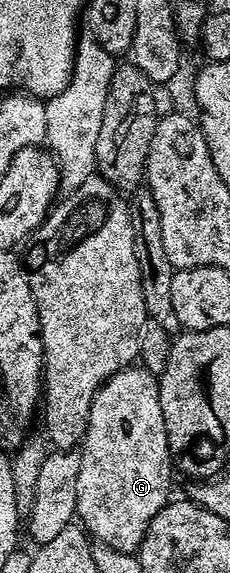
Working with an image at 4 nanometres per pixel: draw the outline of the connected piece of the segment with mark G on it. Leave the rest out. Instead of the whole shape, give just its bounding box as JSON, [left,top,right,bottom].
[76,366,173,553]

